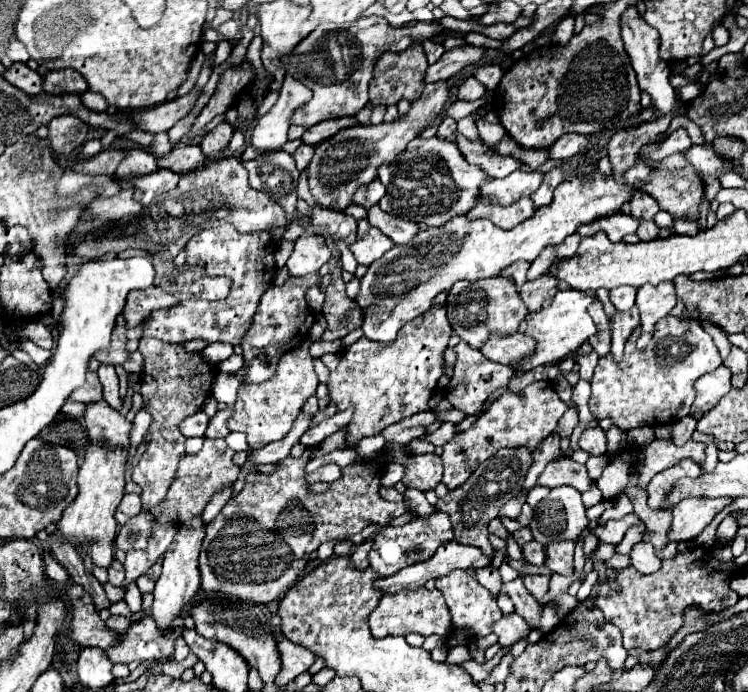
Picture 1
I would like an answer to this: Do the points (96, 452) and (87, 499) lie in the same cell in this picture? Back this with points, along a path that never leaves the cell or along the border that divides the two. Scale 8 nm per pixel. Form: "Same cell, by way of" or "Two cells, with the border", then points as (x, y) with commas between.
Same cell, by way of (100, 476)

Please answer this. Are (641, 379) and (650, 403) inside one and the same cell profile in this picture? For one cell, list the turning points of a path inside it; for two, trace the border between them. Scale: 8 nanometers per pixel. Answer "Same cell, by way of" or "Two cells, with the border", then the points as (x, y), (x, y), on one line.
Same cell, by way of (648, 398)

